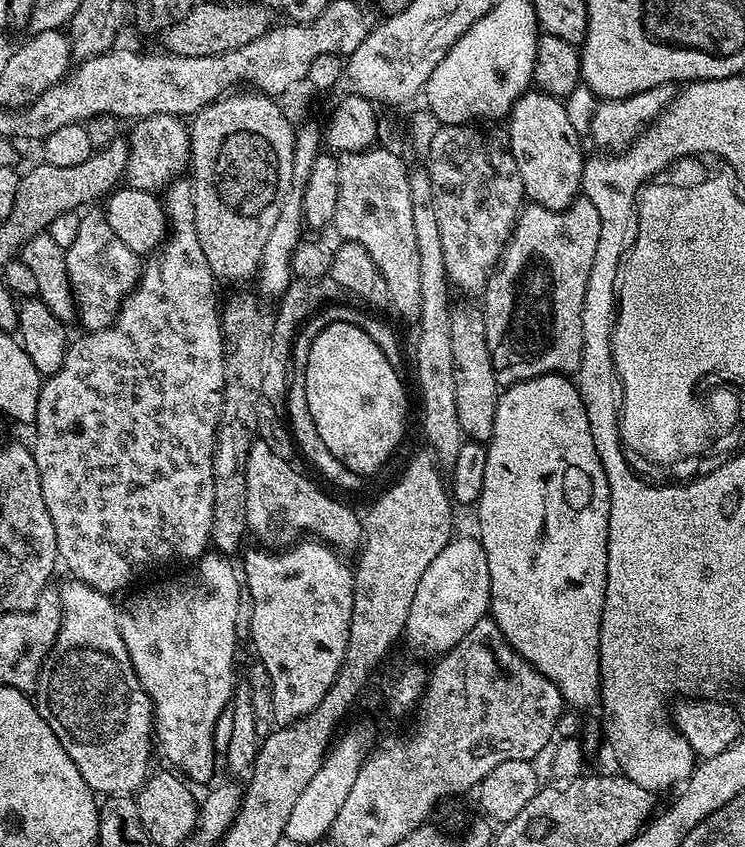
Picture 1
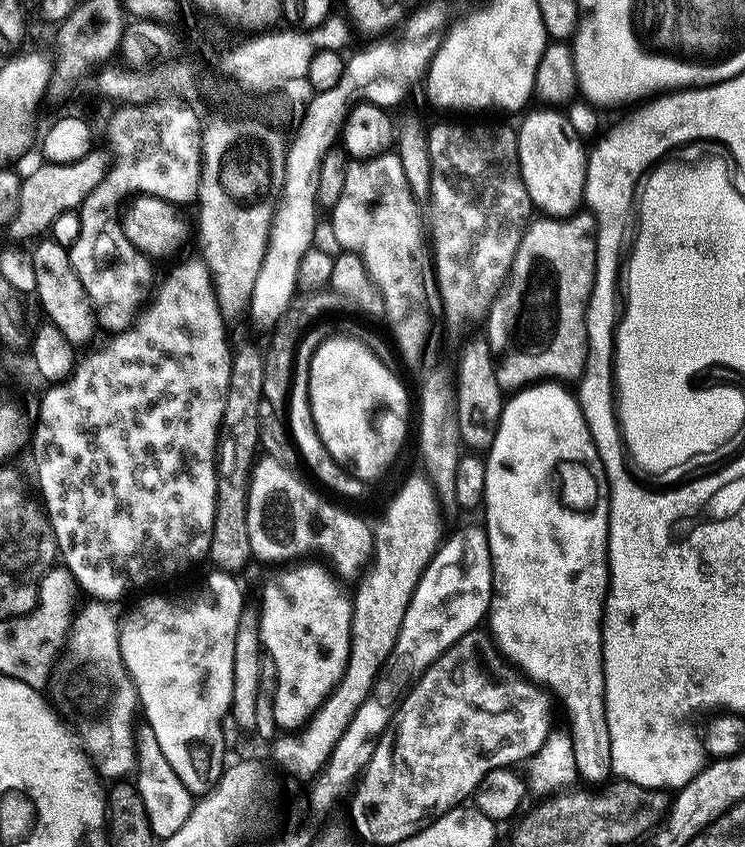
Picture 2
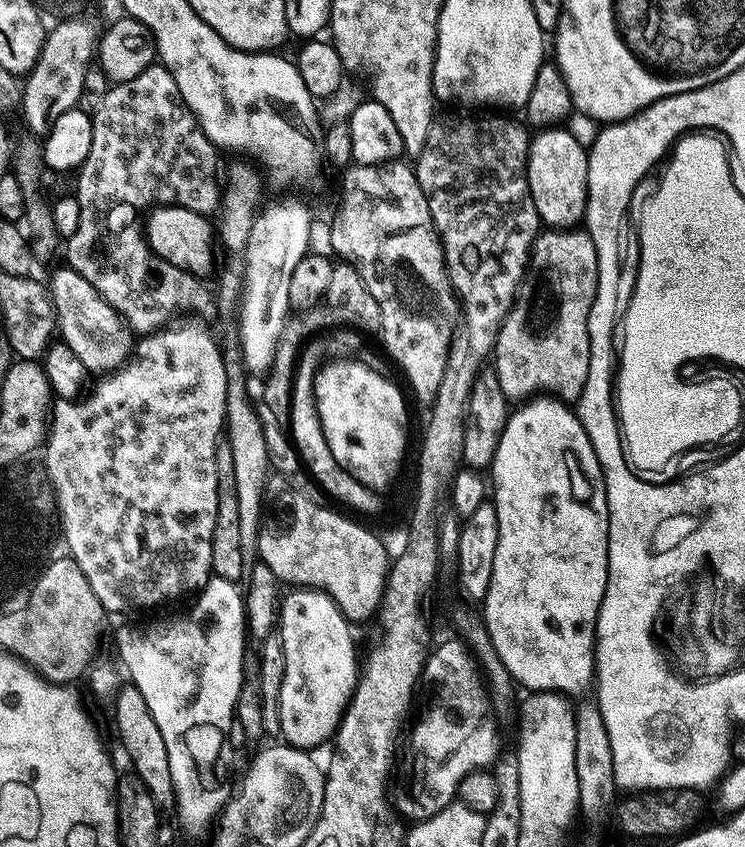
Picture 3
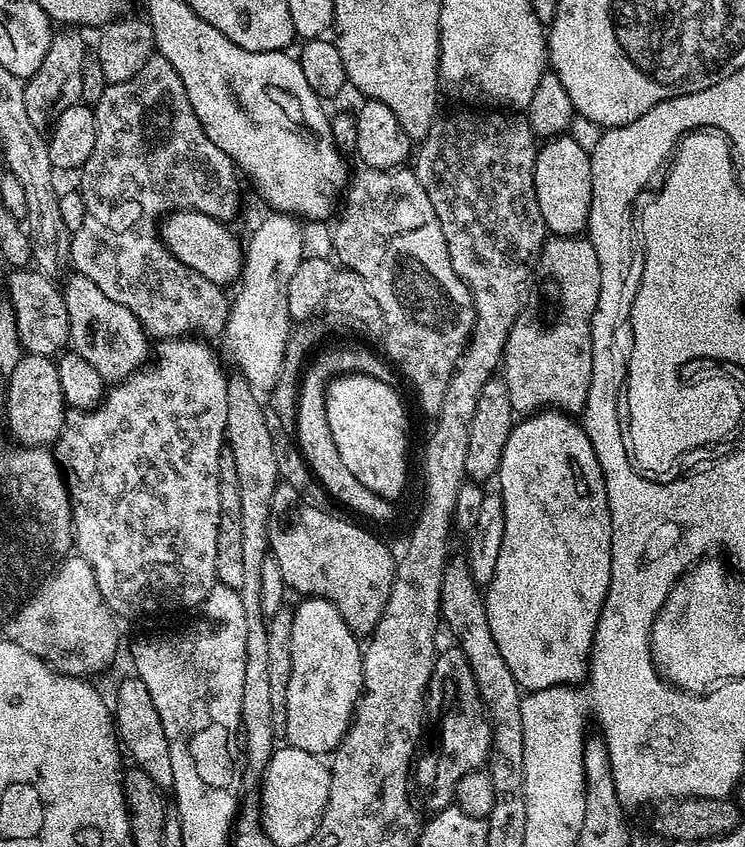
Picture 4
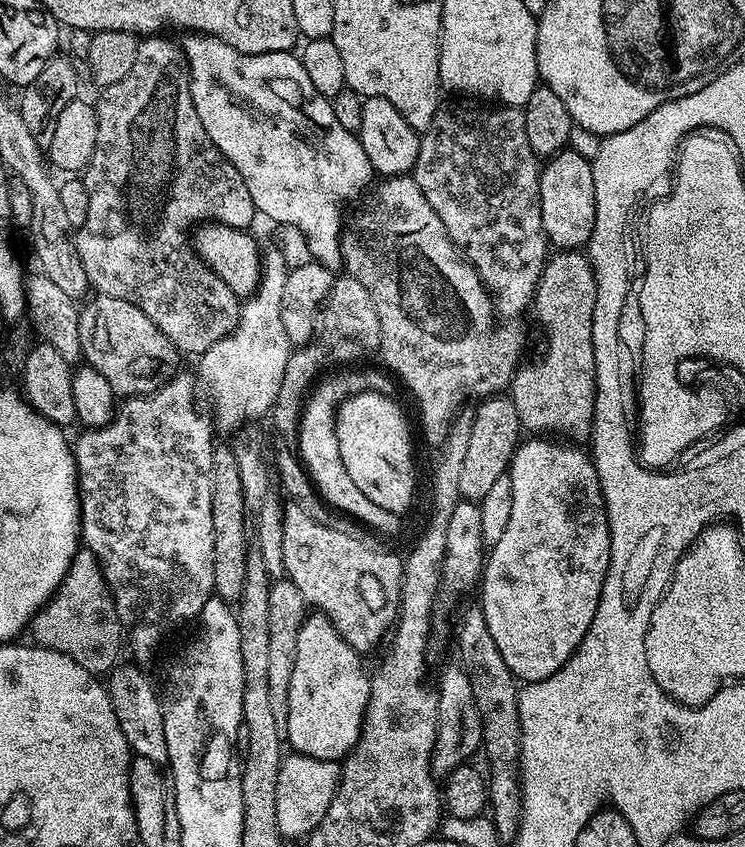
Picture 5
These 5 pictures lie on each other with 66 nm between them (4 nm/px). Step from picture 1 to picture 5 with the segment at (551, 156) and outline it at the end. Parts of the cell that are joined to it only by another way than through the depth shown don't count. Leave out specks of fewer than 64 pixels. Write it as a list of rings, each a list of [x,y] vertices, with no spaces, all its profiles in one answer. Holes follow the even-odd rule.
[[[571,150],[557,152],[540,169],[540,201],[542,202],[542,226],[548,235],[548,243],[556,250],[580,250],[594,234],[594,174],[592,162],[582,154]]]

